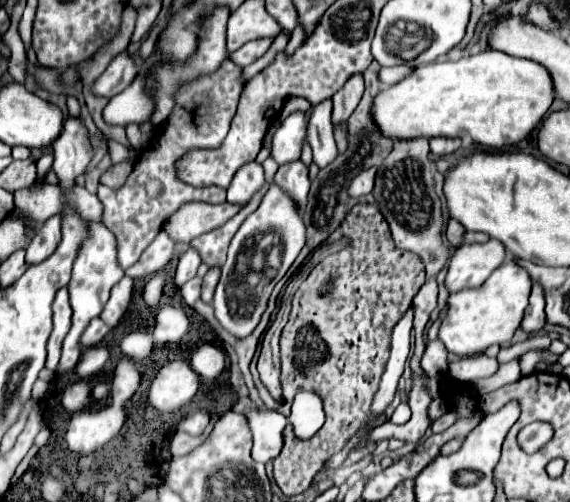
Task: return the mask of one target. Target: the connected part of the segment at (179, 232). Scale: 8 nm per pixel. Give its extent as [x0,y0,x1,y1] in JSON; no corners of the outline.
[164,203,244,256]

